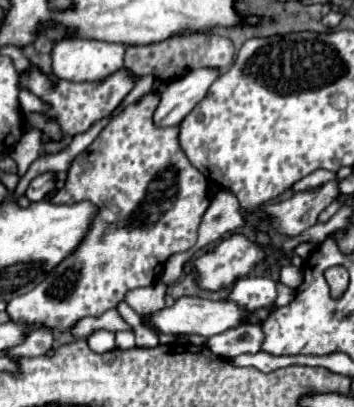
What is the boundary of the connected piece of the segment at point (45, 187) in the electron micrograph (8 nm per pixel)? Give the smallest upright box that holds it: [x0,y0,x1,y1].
[25,172,55,202]

